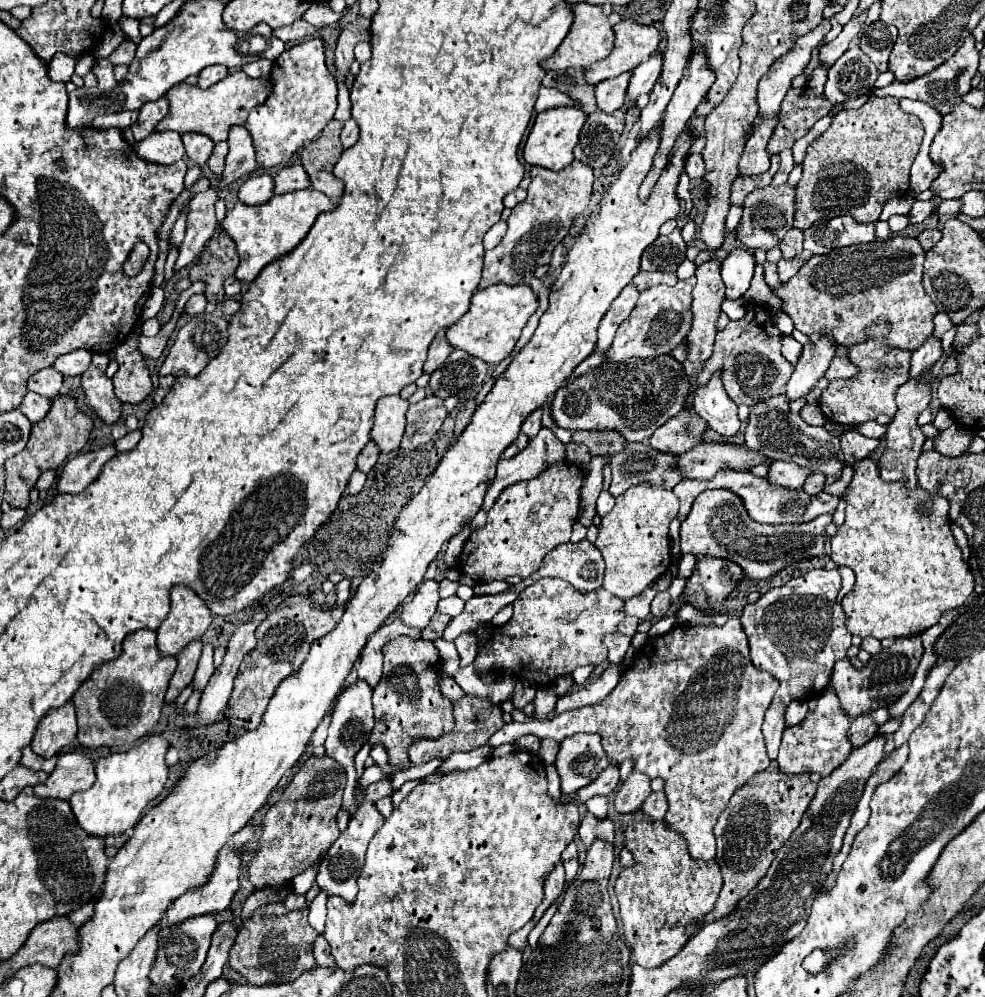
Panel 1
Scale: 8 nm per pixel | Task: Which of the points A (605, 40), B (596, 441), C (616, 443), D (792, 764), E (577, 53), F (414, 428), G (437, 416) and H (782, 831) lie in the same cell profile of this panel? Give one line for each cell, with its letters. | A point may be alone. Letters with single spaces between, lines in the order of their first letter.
A E
B C
D
F G
H

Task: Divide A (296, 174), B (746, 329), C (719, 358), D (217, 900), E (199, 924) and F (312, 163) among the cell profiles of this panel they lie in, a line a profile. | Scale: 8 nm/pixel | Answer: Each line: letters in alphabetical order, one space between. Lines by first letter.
A
B C
D
E
F

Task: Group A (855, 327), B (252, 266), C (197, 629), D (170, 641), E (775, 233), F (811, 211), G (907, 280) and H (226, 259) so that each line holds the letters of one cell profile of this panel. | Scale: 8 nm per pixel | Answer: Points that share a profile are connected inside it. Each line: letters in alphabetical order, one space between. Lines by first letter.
A G
B
C D
E
F
H

